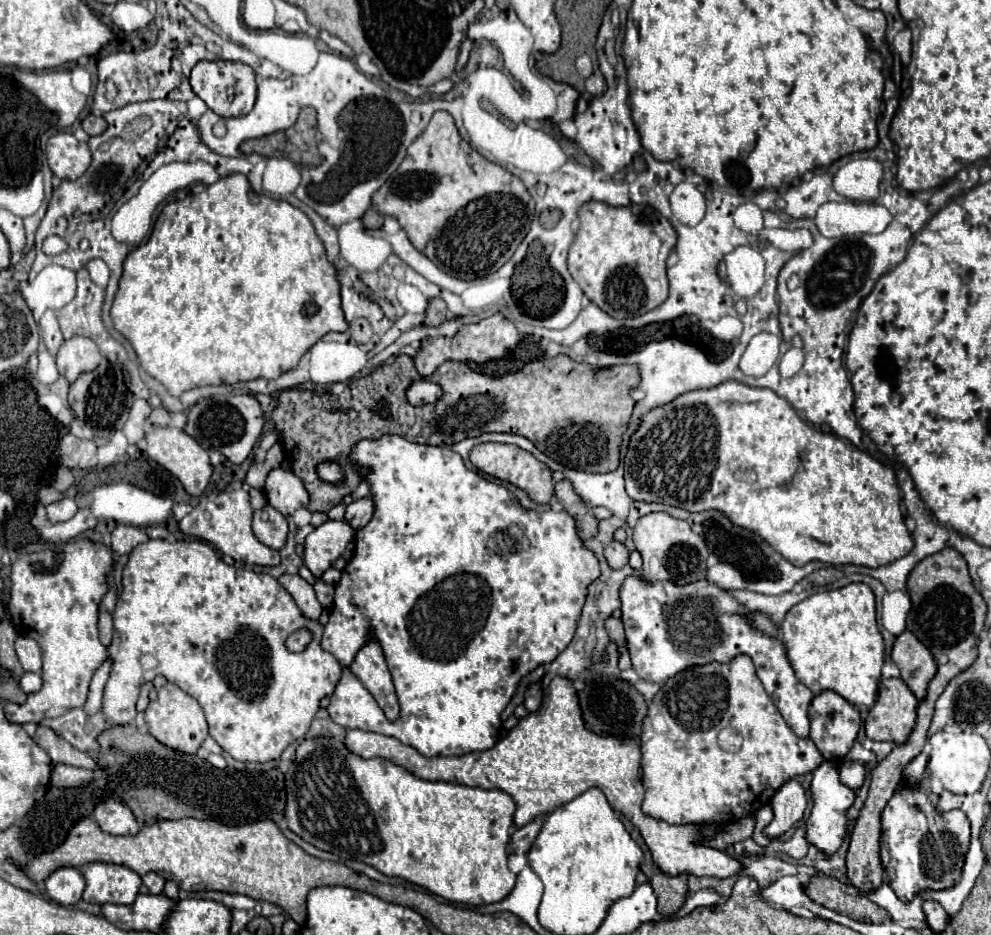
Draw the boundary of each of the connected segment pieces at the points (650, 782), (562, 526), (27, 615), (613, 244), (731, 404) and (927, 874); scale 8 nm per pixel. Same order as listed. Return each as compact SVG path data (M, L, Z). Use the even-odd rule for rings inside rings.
M746 655L732 659L732 663L720 665L710 663L708 667L692 667L672 679L654 695L648 715L644 719L644 731L641 739L641 769L644 771L644 791L646 801L642 803L642 811L654 819L682 825L728 825L746 815L754 815L762 809L768 799L784 785L788 779L812 773L816 767L822 765L824 757L818 747L810 739L798 737L784 721L768 693L764 691L752 661ZM662 713L668 723L668 733L656 733L652 729L652 717ZM734 727L744 737L742 749L738 753L726 753L720 749L716 737L720 729Z
M384 435L376 441L366 441L366 439L360 441L352 449L352 461L356 461L358 465L370 467L366 481L372 485L372 499L376 503L376 511L374 511L372 521L366 527L356 531L356 537L354 537L356 551L354 551L352 561L344 567L342 579L336 583L334 605L330 609L330 619L328 619L328 623L324 627L324 635L322 635L322 647L328 653L332 653L340 661L340 665L344 667L342 679L330 697L330 705L328 705L330 719L334 723L346 727L346 729L362 729L362 731L372 731L372 733L396 737L404 745L414 747L424 757L436 757L436 755L460 757L460 755L466 755L472 751L486 751L486 749L494 747L498 741L500 713L504 711L504 707L512 699L518 681L526 673L536 669L538 665L550 663L572 641L574 631L576 631L576 623L580 621L582 607L586 601L586 589L600 575L598 559L578 537L576 521L572 515L568 515L566 511L542 511L542 513L538 513L532 509L524 509L514 493L510 493L501 484L490 483L476 471L468 471L462 463L460 455L456 455L448 447L418 445L418 443L406 441L400 435ZM504 531L520 531L520 539L524 539L524 547L520 547L520 551L512 551L512 555L496 555L496 551L492 551L492 547L488 547L488 543L492 543L492 539L496 539L496 535L504 535ZM368 641L378 641L382 651L384 651L384 657L386 657L386 663L388 663L388 669L390 669L390 675L392 675L392 681L396 687L396 695L400 699L398 723L386 721L382 709L374 701L372 693L368 689L364 689L362 681L354 679L354 675L348 671L348 665L352 663L352 659L358 655L358 651Z
M88 539L68 543L62 549L62 561L56 563L54 551L38 551L38 553L28 553L20 555L12 563L10 579L12 579L12 593L10 593L10 615L12 615L12 625L20 635L26 635L30 639L36 639L40 649L42 649L42 689L38 693L28 695L24 705L12 705L4 703L4 713L10 723L26 725L26 723L42 723L44 719L60 717L68 713L70 709L84 707L86 697L88 697L88 687L90 681L96 673L96 669L106 661L106 647L98 639L98 605L108 591L106 585L106 573L114 565L114 553L106 545L92 543Z
M588 201L578 211L580 229L568 253L568 271L584 295L614 319L644 315L668 299L666 259L676 245L672 223L648 205L612 207Z
M728 381L712 389L704 391L690 391L688 395L680 395L680 399L672 401L668 407L658 407L656 411L650 411L644 415L642 425L630 439L628 455L624 459L624 479L626 479L626 491L636 501L658 501L674 507L682 507L686 511L706 511L706 509L718 509L724 511L734 525L740 525L744 529L750 529L758 533L770 547L774 547L780 555L784 555L792 565L806 565L810 561L822 561L830 565L864 565L864 567L882 567L888 565L904 555L908 555L914 549L914 541L910 531L904 525L904 515L900 509L902 503L902 491L896 479L896 471L876 459L872 459L866 451L860 451L852 443L830 435L816 431L812 425L808 425L804 419L798 417L798 413L792 409L792 405L776 395L770 389L754 389L746 387L738 381Z
M920 783L900 785L886 803L880 821L880 861L888 885L900 899L912 901L926 889L942 891L960 883L970 847L970 821L964 811L940 813Z

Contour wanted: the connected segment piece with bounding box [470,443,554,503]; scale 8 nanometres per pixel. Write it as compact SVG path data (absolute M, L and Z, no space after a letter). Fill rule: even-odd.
M480 443L470 451L470 461L478 471L524 489L530 495L530 499L536 503L550 503L550 499L554 495L554 479L552 479L550 467L544 465L542 461L538 461L532 453L528 453L516 445Z

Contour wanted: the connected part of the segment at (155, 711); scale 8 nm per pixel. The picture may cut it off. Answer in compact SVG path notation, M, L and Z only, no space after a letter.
M166 683L158 691L158 699L150 701L150 705L146 709L146 723L148 723L148 731L154 739L158 739L166 747L176 749L186 755L194 755L200 749L202 741L209 735L204 711L198 705L198 701L172 683Z

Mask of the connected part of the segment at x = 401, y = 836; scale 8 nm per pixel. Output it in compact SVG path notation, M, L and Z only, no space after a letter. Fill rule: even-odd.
M318 737L318 739L304 739L300 747L296 749L294 757L294 769L286 773L286 821L290 831L294 831L304 841L312 843L314 847L322 851L330 851L338 855L340 859L358 859L362 863L368 863L390 877L402 877L406 881L412 881L424 889L428 889L434 895L440 895L452 903L464 903L464 905L488 905L498 903L506 899L516 885L516 873L508 869L508 855L510 855L510 829L514 825L514 811L516 805L508 793L502 793L498 789L478 789L478 787L466 787L456 783L444 783L444 781L424 781L408 773L406 769L386 761L386 759L362 759L358 755L352 755L342 741L336 741L334 737Z

